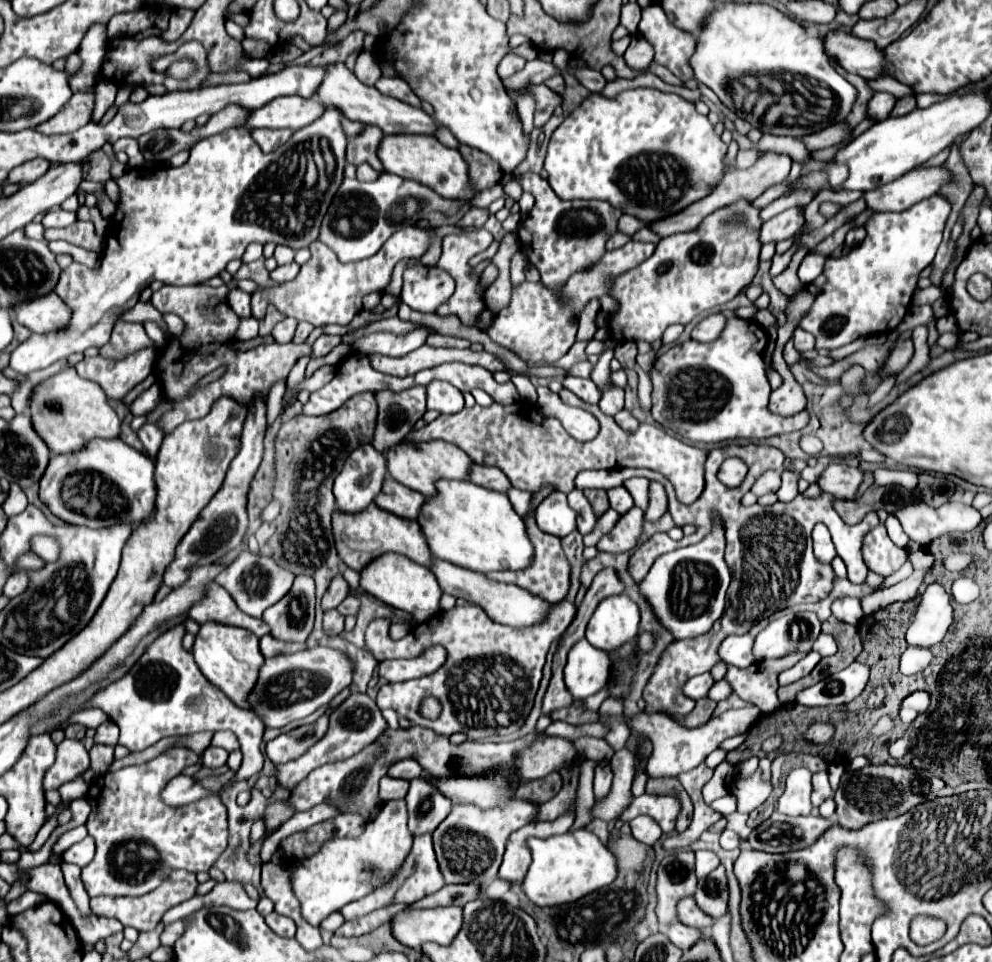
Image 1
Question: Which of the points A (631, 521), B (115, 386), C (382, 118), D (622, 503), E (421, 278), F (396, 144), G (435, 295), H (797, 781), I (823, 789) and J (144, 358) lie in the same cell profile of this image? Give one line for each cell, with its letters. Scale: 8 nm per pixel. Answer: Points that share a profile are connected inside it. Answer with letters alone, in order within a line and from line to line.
A
B J
C
D
E G
F
H
I

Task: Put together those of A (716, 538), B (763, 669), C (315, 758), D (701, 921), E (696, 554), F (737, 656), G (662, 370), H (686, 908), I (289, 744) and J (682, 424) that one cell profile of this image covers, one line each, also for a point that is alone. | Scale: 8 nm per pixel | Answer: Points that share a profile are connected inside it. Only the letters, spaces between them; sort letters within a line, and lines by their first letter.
A E
B
C
D H
F
G J
I

